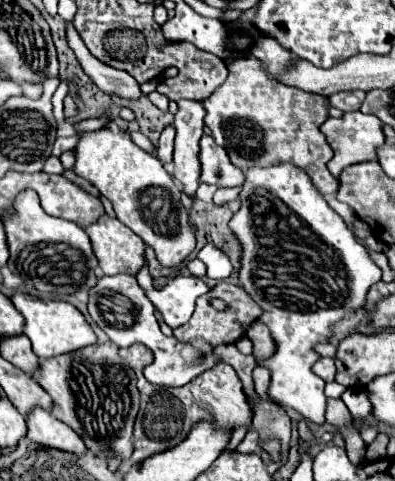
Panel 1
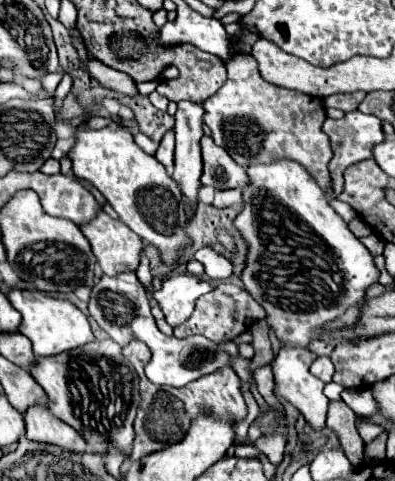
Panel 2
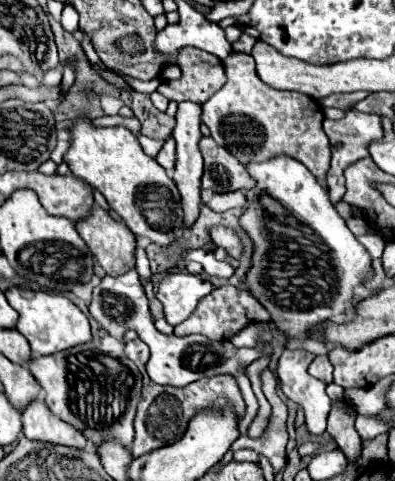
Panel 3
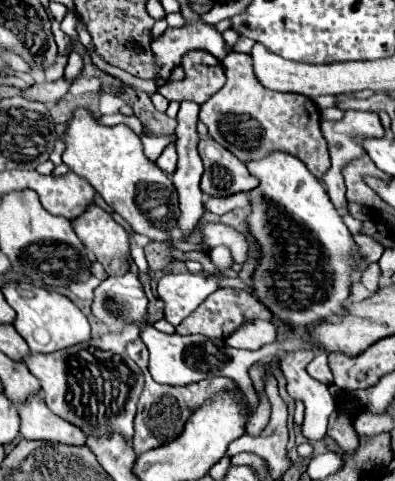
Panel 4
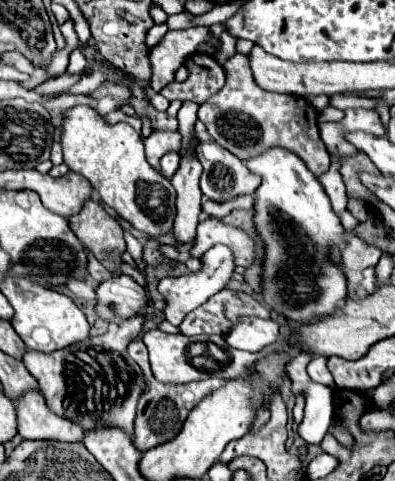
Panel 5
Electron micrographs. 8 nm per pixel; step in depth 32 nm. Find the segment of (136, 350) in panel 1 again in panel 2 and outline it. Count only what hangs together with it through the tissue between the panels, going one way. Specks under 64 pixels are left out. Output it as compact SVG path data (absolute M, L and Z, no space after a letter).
M132 342L126 348L122 348L122 354L132 362L132 366L136 368L136 372L140 376L140 394L142 394L138 416L134 422L136 438L134 438L134 448L132 448L130 460L140 460L152 452L164 450L164 448L180 442L186 436L190 424L198 416L214 416L216 420L230 420L232 424L238 424L248 414L248 408L246 408L244 396L240 390L240 378L228 366L220 368L212 374L200 376L198 380L190 382L184 388L172 388L172 386L156 386L144 376L144 366L152 358L146 344Z

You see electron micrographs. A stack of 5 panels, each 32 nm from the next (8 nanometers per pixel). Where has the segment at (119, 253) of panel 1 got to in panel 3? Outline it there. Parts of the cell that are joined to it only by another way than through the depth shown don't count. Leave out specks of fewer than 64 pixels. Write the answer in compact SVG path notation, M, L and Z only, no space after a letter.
M94 208L94 212L76 224L80 236L96 256L98 264L108 276L118 276L136 266L136 234L132 234L124 222L114 220L106 210Z

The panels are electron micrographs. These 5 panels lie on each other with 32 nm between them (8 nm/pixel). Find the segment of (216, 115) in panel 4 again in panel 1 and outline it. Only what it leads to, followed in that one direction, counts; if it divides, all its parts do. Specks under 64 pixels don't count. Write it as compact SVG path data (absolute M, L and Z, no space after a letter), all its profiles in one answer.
M240 54L230 66L230 74L222 86L218 86L202 104L206 108L206 126L212 130L212 138L222 146L232 164L244 172L254 166L294 164L304 170L316 184L322 196L338 192L338 180L328 170L332 148L328 146L320 124L330 118L330 100L314 92L304 92L294 86L282 84L264 68L264 64L248 54Z

